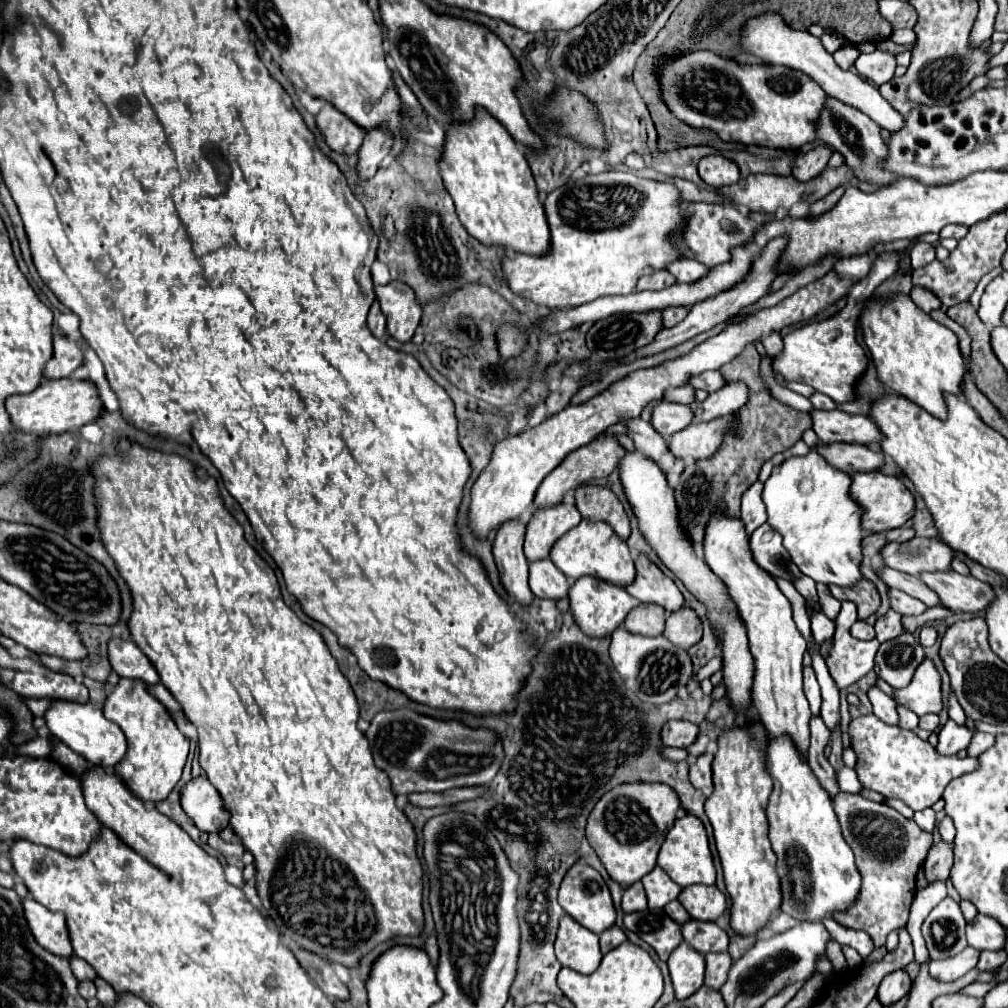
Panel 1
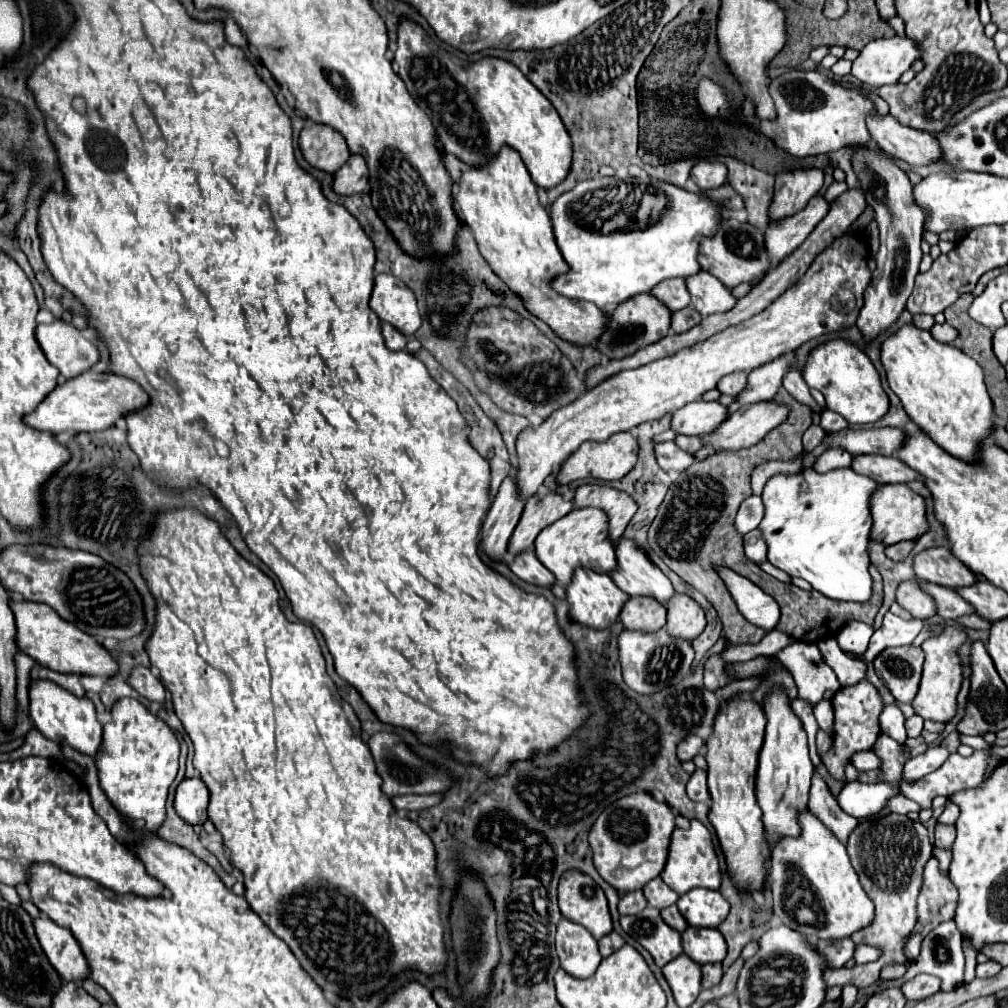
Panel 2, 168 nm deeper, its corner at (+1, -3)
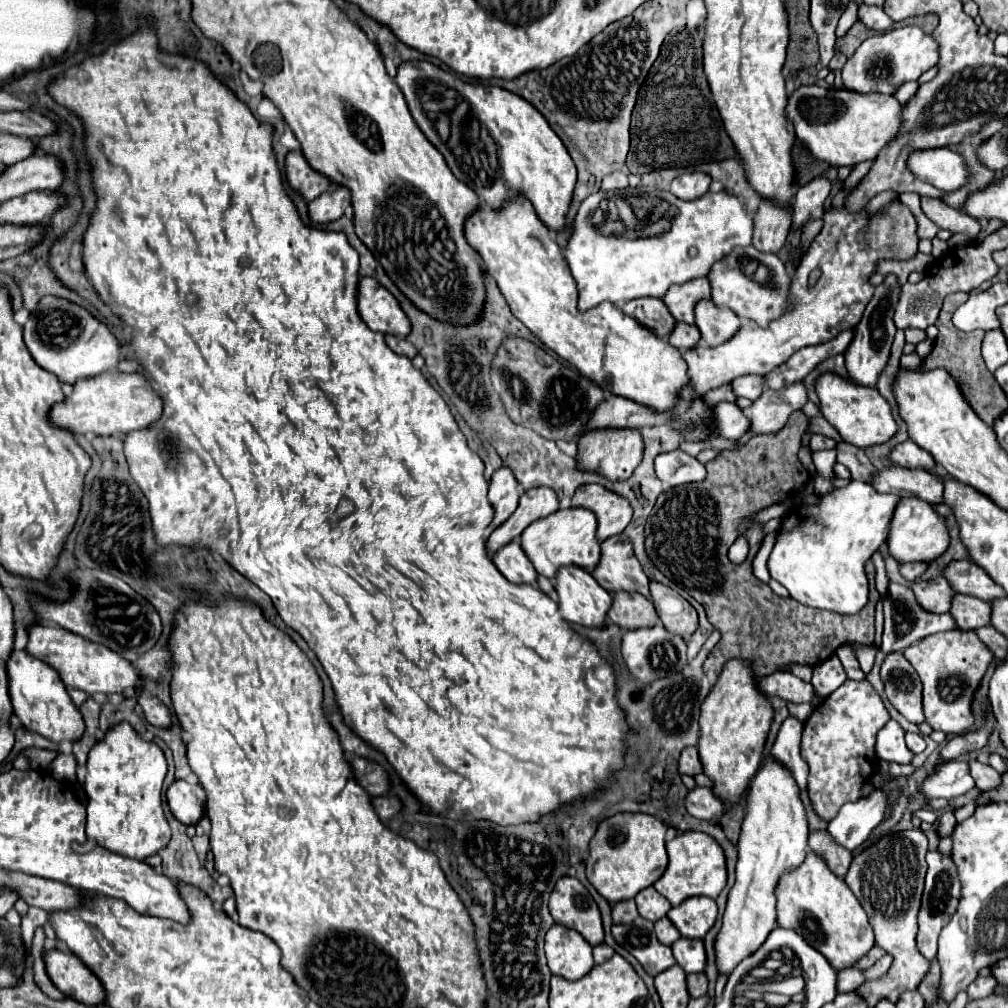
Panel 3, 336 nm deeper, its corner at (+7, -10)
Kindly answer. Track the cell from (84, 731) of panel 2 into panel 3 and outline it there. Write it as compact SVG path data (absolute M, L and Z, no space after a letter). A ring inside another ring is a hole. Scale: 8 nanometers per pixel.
M12 649L10 659L6 661L6 675L8 675L8 695L12 701L14 715L22 721L22 725L38 733L54 743L62 741L78 741L84 733L84 721L78 707L72 703L70 695L64 689L64 683L50 665L44 661L28 655L24 649Z

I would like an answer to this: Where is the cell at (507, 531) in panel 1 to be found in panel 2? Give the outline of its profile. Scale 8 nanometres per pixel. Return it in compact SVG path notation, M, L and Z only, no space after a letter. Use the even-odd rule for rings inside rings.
M508 476L502 482L496 500L492 502L492 508L488 510L482 524L482 548L492 560L506 562L510 534L514 532L514 526L518 526L522 510L524 502L516 494L514 478Z

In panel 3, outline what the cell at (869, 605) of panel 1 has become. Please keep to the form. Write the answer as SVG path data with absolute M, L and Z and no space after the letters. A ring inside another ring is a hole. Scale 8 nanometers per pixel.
M796 411L796 413L792 413L792 417L784 425L784 429L780 429L778 433L756 435L742 449L738 449L738 453L722 451L722 455L718 459L706 463L708 477L702 483L680 485L670 491L664 491L658 497L650 517L646 521L646 553L652 559L652 563L672 583L680 583L680 587L690 597L694 597L698 603L702 603L710 623L722 633L722 639L718 641L718 645L714 647L714 651L708 655L706 663L704 663L704 671L720 673L722 665L728 659L738 657L744 661L752 661L752 669L756 671L756 675L766 677L776 671L788 671L788 667L794 663L810 665L810 667L818 665L818 663L826 661L828 657L832 657L836 653L836 649L846 643L862 643L862 641L864 641L864 645L874 643L874 607L880 599L880 593L876 591L876 585L874 585L876 569L870 559L866 565L866 575L870 581L870 599L868 599L868 605L864 605L864 609L852 617L844 617L844 615L838 615L832 611L818 611L818 609L800 605L794 599L778 597L776 593L772 593L772 589L766 583L762 583L760 579L754 577L752 559L756 557L756 553L764 541L764 525L752 525L752 529L748 529L748 533L744 533L744 537L750 541L750 555L742 565L736 565L728 559L728 549L740 537L738 529L740 529L740 521L744 517L752 517L752 513L766 509L768 505L780 503L780 499L784 499L792 491L802 489L812 479L812 475L802 467L802 463L798 459L800 437L806 431L806 427L808 427L806 415L802 411Z

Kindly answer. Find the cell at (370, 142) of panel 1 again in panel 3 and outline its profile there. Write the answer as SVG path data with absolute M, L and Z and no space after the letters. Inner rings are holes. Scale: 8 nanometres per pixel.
M330 185L328 191L324 191L312 203L308 203L308 217L314 223L330 223L340 219L348 205L350 205L348 189Z

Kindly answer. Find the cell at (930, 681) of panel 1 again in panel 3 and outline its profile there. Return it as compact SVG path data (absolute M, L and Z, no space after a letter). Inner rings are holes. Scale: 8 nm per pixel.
M960 629L936 633L904 649L904 657L910 661L910 665L922 679L926 723L932 725L932 729L944 731L946 735L948 733L960 735L972 729L974 727L972 699L976 689L980 687L986 669L994 661L992 651L986 649L986 645L976 637L976 633Z

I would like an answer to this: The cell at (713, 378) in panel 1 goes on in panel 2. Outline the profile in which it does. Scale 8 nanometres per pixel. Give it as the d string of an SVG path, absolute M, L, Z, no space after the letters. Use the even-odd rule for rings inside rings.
M734 372L734 374L726 376L726 378L722 378L722 382L718 382L716 388L718 388L722 394L736 396L736 394L744 388L744 384L746 384L746 376L748 376L748 372Z

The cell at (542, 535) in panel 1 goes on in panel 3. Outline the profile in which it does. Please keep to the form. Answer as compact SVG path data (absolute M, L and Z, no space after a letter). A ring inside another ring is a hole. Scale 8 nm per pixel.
M548 487L528 489L520 497L520 503L518 503L516 511L512 513L512 517L508 517L508 521L504 521L504 525L498 525L490 533L490 537L486 541L488 551L496 553L500 547L504 547L512 539L516 539L532 521L546 517L558 509L560 509L558 497L556 497L556 493L552 493L552 489L548 489Z

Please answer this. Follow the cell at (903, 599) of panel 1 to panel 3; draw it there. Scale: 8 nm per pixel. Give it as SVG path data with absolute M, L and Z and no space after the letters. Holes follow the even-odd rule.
M936 577L930 581L918 581L912 585L918 603L930 613L948 613L956 591L948 585L948 579Z

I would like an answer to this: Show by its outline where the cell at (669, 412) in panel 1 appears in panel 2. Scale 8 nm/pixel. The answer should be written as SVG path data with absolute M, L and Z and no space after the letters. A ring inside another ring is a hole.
M692 402L678 408L672 414L672 430L676 434L700 436L704 432L712 432L726 418L726 406L718 402Z

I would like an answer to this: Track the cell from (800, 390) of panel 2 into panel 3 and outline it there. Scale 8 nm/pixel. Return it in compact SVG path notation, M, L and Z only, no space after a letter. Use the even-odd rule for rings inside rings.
M814 417L810 423L812 423L812 425L810 425L812 433L820 433L820 435L824 435L824 437L832 437L836 443L842 443L842 437L836 433L836 429L834 429L824 417Z

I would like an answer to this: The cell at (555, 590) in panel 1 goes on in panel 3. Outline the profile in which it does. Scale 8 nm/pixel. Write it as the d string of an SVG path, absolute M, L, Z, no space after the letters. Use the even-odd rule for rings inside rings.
M510 541L504 549L498 549L494 553L494 565L512 583L536 585L538 573L518 543L520 541Z

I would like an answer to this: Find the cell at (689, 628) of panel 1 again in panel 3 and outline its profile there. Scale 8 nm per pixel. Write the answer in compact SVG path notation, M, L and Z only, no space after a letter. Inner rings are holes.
M650 579L650 597L664 627L684 639L698 629L696 609L674 589Z

